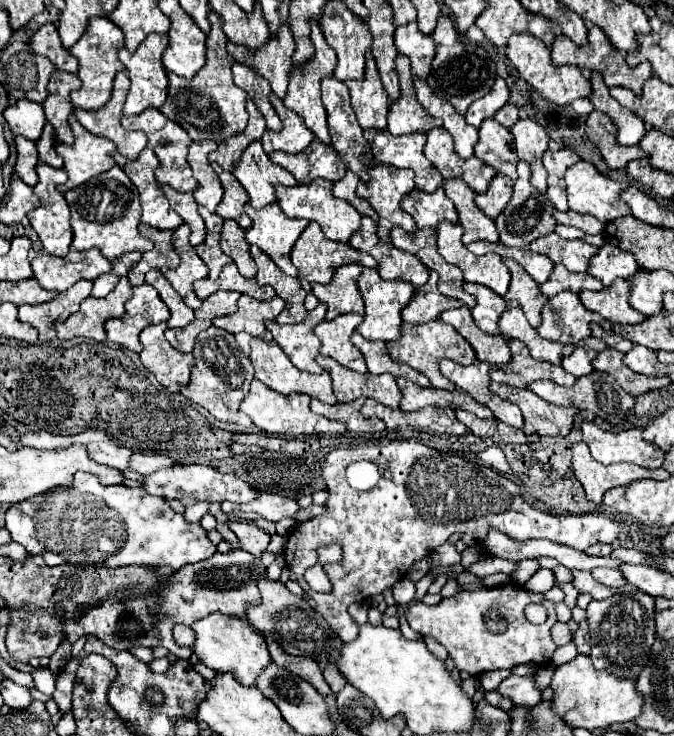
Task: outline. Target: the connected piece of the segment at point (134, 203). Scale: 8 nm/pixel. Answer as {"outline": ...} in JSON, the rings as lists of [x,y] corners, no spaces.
{"outline":[[[114,166],[112,170],[90,178],[88,182],[72,188],[64,196],[72,212],[70,222],[72,222],[72,232],[74,232],[74,240],[72,240],[74,250],[90,250],[96,246],[102,250],[102,254],[108,260],[114,260],[120,254],[130,252],[130,250],[146,252],[154,248],[152,240],[144,238],[138,232],[140,194],[120,166]]]}

